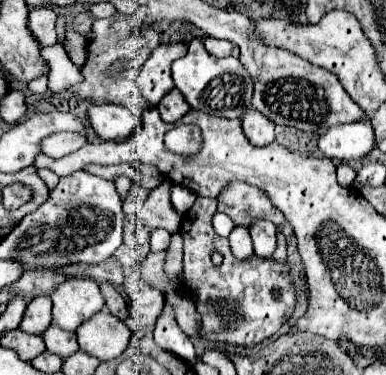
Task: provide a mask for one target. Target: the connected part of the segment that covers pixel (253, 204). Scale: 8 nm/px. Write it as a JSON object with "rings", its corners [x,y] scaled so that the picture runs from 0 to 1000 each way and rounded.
{"rings":[[[593,488],[562,536],[567,563],[588,568],[614,600],[645,600],[671,584],[692,584],[718,605],[744,595],[738,573],[692,531],[692,515],[640,488]]]}

